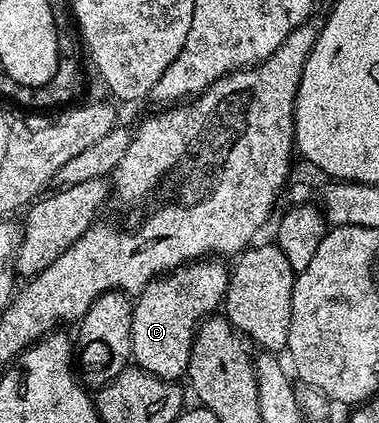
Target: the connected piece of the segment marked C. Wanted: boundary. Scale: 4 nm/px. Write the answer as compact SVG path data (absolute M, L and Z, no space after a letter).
M205 258L183 264L173 272L166 272L163 276L151 280L135 297L132 305L132 360L135 367L146 370L163 380L179 381L188 371L195 328L205 316L213 315L221 307L228 289L229 275L229 265L223 259Z

